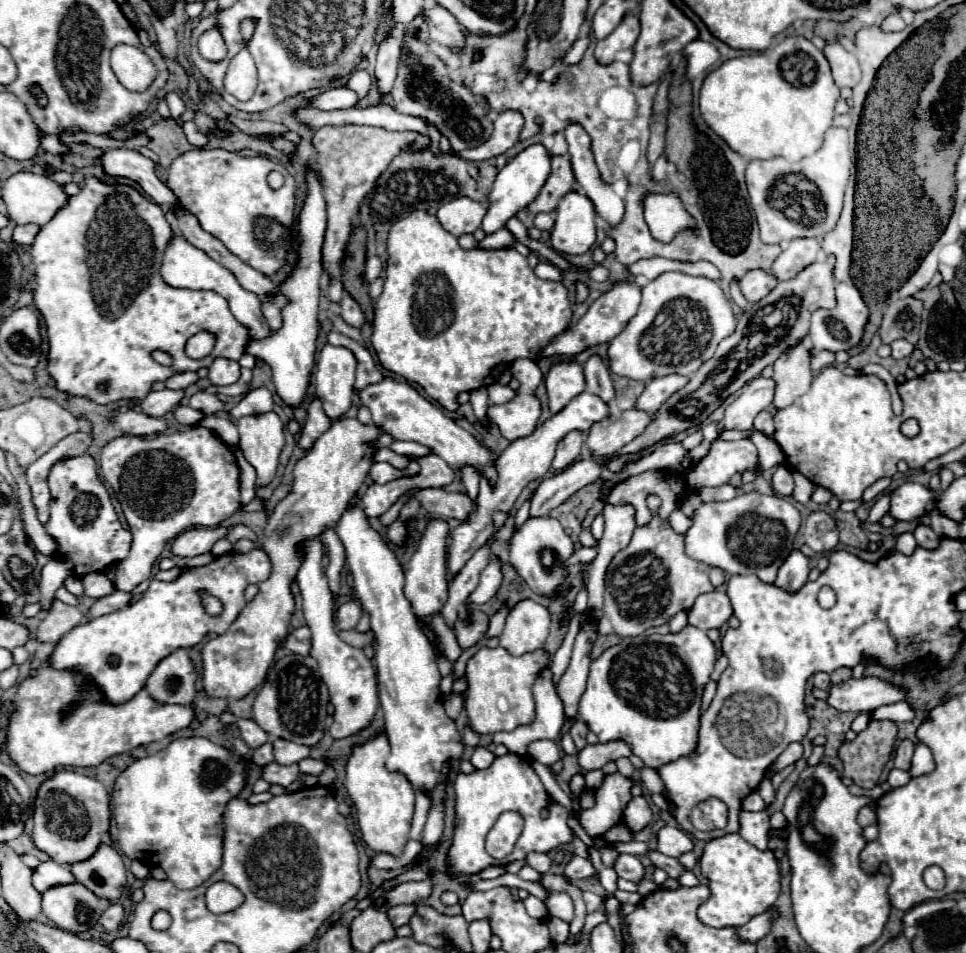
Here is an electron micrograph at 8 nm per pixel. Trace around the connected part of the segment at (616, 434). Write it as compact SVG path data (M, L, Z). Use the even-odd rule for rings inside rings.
M637 409L615 411L589 429L585 449L589 455L611 455L633 441L651 423L651 419L653 415Z

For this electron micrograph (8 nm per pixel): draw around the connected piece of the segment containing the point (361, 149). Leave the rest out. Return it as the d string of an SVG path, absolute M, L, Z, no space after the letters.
M343 125L343 127L319 127L311 139L319 173L323 179L323 195L327 201L327 233L323 245L323 261L325 263L341 263L343 249L353 229L353 219L359 211L363 197L375 187L377 177L387 169L391 159L403 151L417 151L429 147L431 139L413 133L413 131L391 131L377 133L377 127L359 127L359 125Z

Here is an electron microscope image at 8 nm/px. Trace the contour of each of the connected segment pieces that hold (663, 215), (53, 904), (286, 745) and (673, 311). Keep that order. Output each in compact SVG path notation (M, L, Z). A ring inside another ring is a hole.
M647 195L645 199L645 221L655 239L667 243L681 229L695 227L693 217L685 211L677 195Z
M81 883L53 885L41 893L41 907L49 921L69 933L91 929L103 913L103 901Z
M275 739L273 749L275 749L275 761L281 763L281 765L299 763L301 759L309 757L309 747L307 745L297 745L297 743L285 741L285 739Z
M679 271L663 273L655 281L643 287L643 301L637 315L627 323L627 327L609 343L609 367L615 375L629 377L633 381L647 383L663 375L685 375L695 373L707 359L713 357L717 345L735 331L737 319L733 315L733 303L723 295L717 281L705 277L691 277Z

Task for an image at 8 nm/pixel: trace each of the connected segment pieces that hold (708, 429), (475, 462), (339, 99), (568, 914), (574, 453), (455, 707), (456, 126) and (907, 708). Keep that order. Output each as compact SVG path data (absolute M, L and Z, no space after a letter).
M717 423L703 425L703 427L701 427L701 431L703 431L703 441L701 441L701 445L709 447L709 445L717 439L717 429L719 429L719 425L717 425Z
M385 377L383 381L367 385L365 389L361 389L359 397L361 397L361 403L371 411L373 423L381 429L381 433L389 433L393 439L399 439L399 441L415 441L415 443L427 445L441 459L445 459L449 463L449 467L459 469L463 465L473 465L485 477L495 481L495 477L497 477L495 467L493 467L495 455L489 451L489 447L483 445L481 441L477 441L465 429L461 429L435 403L427 401L413 385Z
M337 87L337 89L329 89L329 91L315 95L309 101L309 107L325 109L325 111L329 111L329 109L349 109L349 107L355 107L357 101L359 101L357 93L353 93L347 87Z
M547 893L545 907L553 917L559 917L563 921L573 919L573 901L567 893Z
M571 431L557 447L557 453L553 457L553 469L561 471L567 469L571 463L575 463L581 455L581 445L583 445L583 433L581 431Z
M451 693L451 695L445 697L443 705L445 705L445 713L447 713L451 719L457 719L459 713L461 713L461 709L463 709L463 697Z
M411 35L401 49L399 73L391 89L391 95L395 101L395 109L399 113L429 119L433 125L439 127L443 135L447 135L455 151L477 147L479 143L487 141L487 137L493 131L493 123L487 117L487 103L483 99L479 101L477 95L465 89L459 79L451 79L447 67L441 61L437 61L437 57L429 53L427 45L415 35Z
M901 701L897 705L885 705L877 711L873 711L873 719L891 719L891 721L911 721L915 717L915 711L909 703Z

